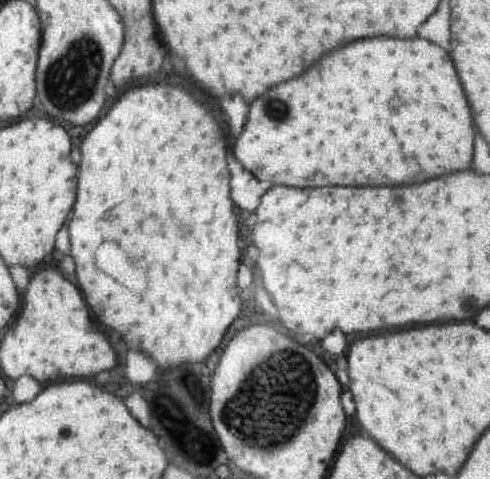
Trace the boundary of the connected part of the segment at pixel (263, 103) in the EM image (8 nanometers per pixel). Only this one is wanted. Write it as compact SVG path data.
M372 38L372 40L360 40L346 44L342 52L336 52L330 56L334 66L328 66L328 56L320 60L320 64L312 66L312 72L308 70L302 78L290 80L286 84L280 84L272 88L272 92L266 92L260 100L254 100L250 104L250 114L242 134L236 139L234 156L236 160L248 172L251 172L258 180L284 184L284 186L298 186L298 188L310 188L310 186L390 186L390 184L414 184L414 182L426 182L436 176L444 176L450 172L470 170L472 168L472 152L474 144L474 128L472 128L471 108L468 108L466 96L462 92L458 74L454 70L454 64L450 60L450 54L444 52L440 46L428 42L426 39L396 40L396 38Z

